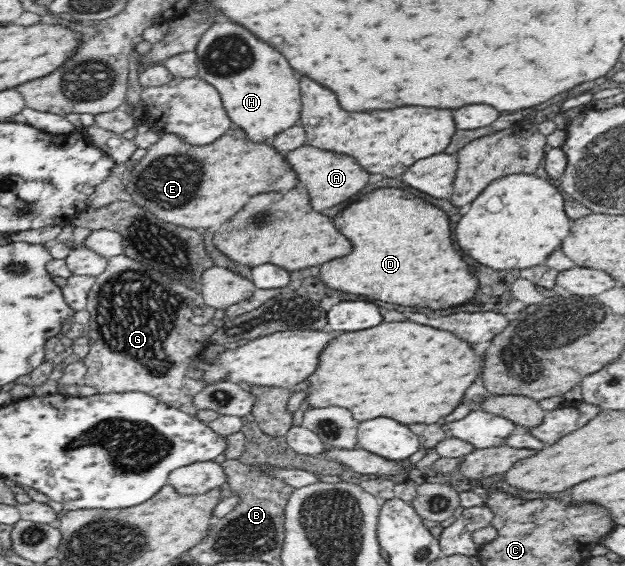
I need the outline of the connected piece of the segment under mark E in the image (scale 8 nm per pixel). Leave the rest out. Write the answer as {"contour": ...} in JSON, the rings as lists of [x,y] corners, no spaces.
{"contour":[[[238,127],[230,128],[220,139],[217,139],[214,143],[205,146],[190,146],[186,144],[184,140],[180,139],[180,136],[176,134],[162,134],[159,139],[147,148],[146,154],[136,163],[131,173],[126,174],[125,187],[123,195],[128,195],[130,202],[136,204],[136,206],[144,209],[144,212],[152,213],[158,220],[162,222],[170,223],[178,227],[186,227],[186,229],[198,229],[198,227],[214,227],[214,225],[222,225],[224,221],[228,221],[236,211],[240,211],[246,201],[254,195],[260,195],[260,193],[270,193],[270,191],[280,191],[280,193],[286,193],[292,188],[296,188],[298,183],[298,177],[296,172],[292,171],[292,167],[288,166],[288,162],[284,160],[282,155],[278,154],[279,151],[274,149],[270,143],[252,143],[244,138],[244,130]]]}

